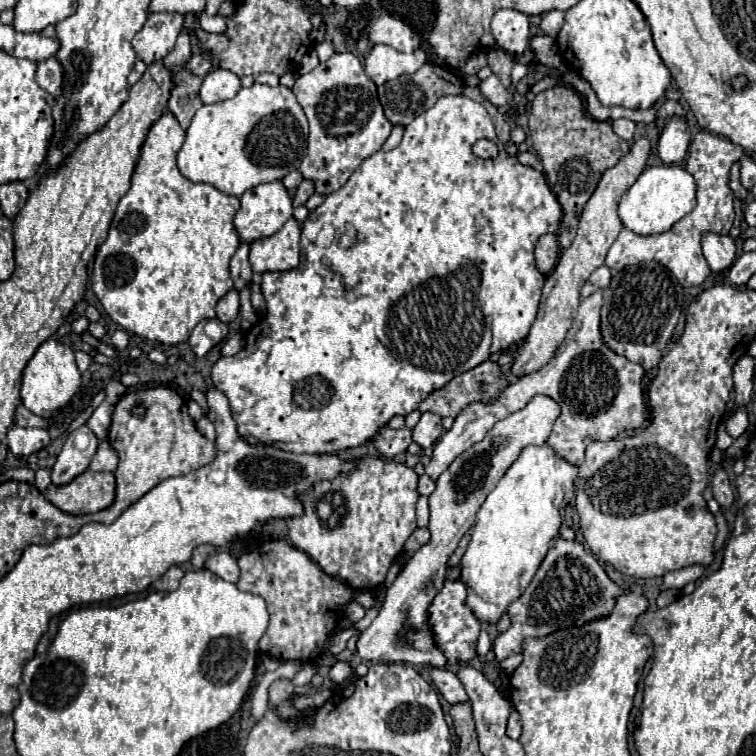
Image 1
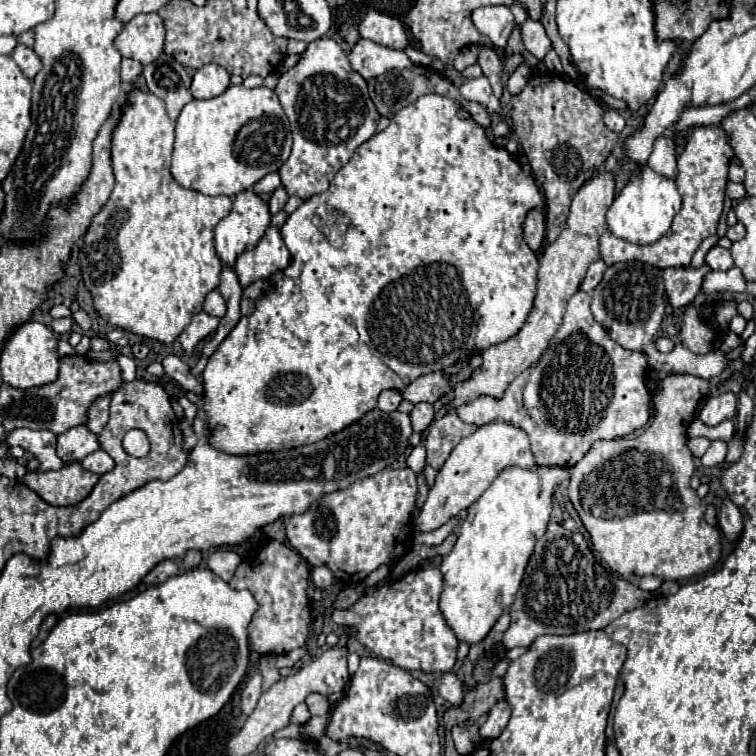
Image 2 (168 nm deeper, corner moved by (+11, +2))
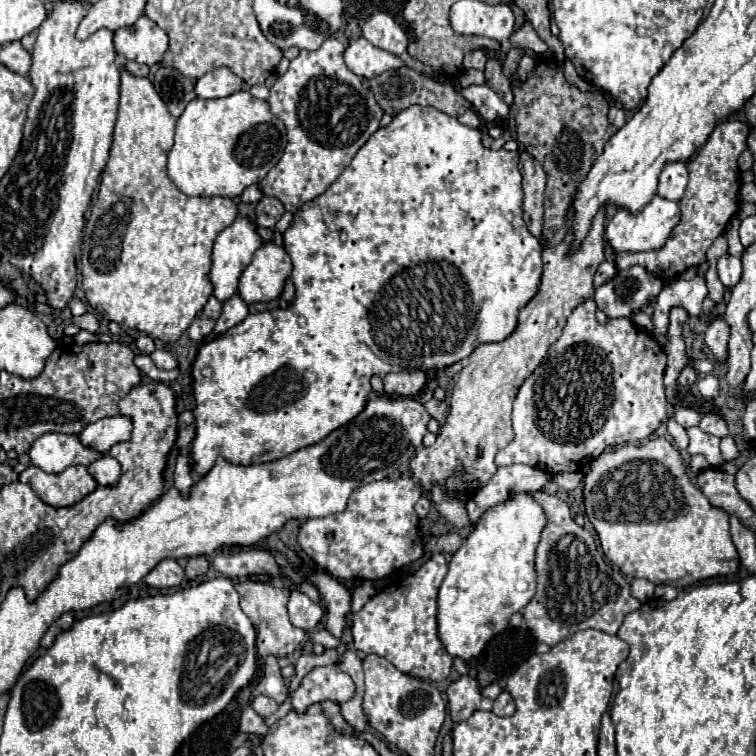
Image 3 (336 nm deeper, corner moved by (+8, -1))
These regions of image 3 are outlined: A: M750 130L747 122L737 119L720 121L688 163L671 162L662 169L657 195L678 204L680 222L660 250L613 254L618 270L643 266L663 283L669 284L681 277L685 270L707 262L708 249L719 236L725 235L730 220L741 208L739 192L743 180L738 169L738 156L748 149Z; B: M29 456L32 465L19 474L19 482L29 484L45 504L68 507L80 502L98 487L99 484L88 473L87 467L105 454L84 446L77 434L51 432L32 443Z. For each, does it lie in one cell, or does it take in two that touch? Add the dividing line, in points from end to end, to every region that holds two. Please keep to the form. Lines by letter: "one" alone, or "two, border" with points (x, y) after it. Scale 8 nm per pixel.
A: two, border (687, 163), (688, 180), (683, 194), (677, 203)
B: two, border (32, 465), (53, 473), (58, 473), (71, 465), (83, 464), (86, 467)

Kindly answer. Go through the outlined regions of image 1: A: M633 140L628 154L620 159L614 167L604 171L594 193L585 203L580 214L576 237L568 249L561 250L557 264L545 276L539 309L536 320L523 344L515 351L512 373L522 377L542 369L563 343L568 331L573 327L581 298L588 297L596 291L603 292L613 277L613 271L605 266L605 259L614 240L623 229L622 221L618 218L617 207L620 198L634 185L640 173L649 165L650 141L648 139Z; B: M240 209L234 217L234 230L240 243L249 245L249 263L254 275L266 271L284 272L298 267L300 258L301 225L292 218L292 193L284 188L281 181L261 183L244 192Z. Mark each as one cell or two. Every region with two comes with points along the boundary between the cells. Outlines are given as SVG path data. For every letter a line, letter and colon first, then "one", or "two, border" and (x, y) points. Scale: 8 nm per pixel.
A: two, border (604, 265), (598, 266), (587, 277), (581, 286), (581, 297)
B: two, border (291, 218), (271, 235), (255, 240), (249, 245)

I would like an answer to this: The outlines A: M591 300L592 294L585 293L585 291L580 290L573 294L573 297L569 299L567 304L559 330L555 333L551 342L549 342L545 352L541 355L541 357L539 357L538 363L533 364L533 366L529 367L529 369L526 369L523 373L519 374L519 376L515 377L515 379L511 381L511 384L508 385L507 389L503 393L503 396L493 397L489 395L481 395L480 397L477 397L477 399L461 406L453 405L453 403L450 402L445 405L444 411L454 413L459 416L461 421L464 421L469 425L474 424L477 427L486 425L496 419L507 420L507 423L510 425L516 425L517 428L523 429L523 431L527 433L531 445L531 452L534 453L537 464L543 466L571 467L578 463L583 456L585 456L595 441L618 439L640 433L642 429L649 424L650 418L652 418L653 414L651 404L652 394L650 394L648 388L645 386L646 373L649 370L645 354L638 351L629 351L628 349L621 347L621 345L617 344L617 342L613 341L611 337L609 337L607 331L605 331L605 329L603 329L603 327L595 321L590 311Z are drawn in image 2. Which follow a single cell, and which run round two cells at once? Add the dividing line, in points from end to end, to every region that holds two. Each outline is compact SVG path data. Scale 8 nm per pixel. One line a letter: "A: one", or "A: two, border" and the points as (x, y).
A: one

